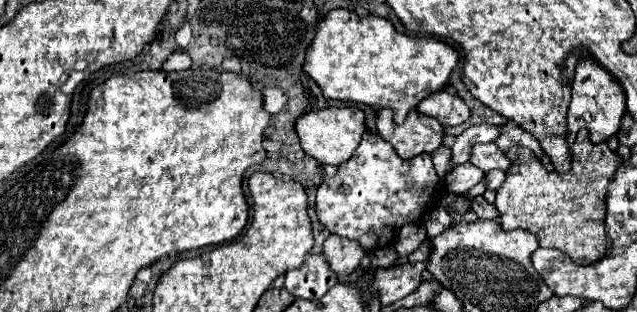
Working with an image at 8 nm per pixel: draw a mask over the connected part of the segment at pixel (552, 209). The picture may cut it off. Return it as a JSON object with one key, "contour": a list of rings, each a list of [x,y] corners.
{"contour":[[[579,140],[573,146],[573,160],[571,170],[557,174],[547,172],[541,162],[537,162],[535,154],[529,148],[513,146],[507,150],[507,158],[511,160],[511,166],[507,170],[507,178],[503,186],[495,192],[495,208],[499,210],[499,224],[503,230],[523,228],[537,236],[539,246],[543,248],[557,248],[563,254],[567,254],[575,264],[593,264],[595,260],[603,258],[607,252],[607,232],[603,224],[603,212],[605,212],[605,194],[607,184],[615,176],[615,168],[621,164],[621,158],[615,156],[613,150],[609,150],[607,144],[591,144],[591,140]]]}

